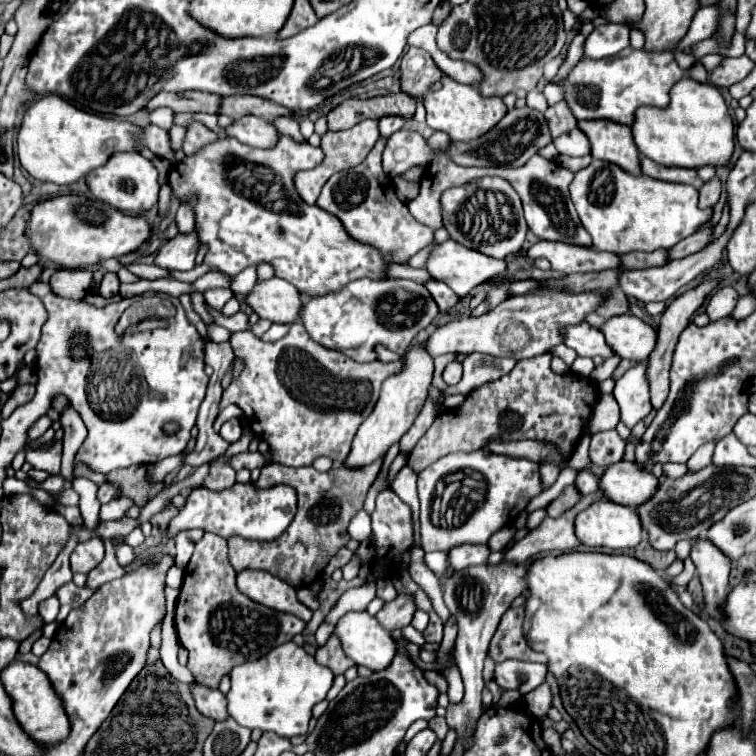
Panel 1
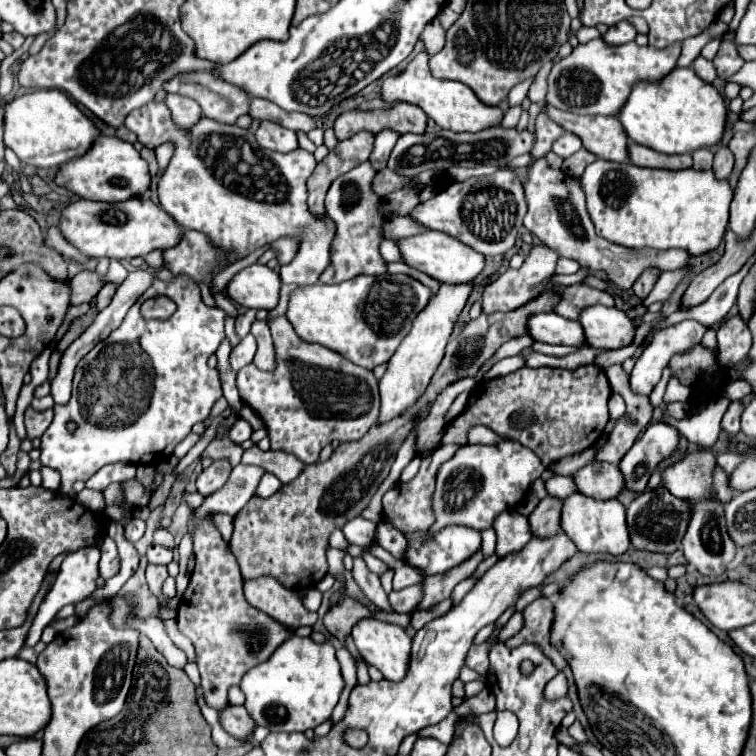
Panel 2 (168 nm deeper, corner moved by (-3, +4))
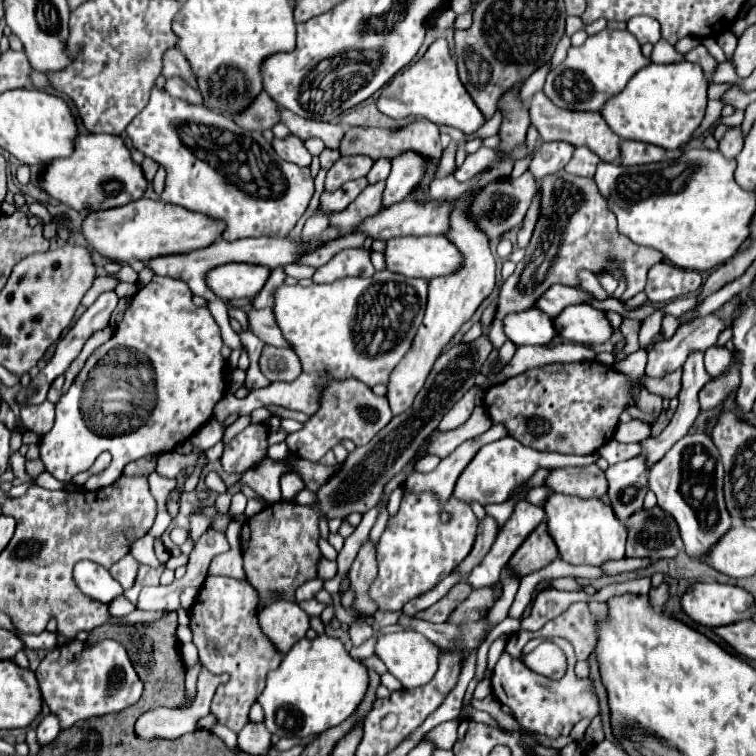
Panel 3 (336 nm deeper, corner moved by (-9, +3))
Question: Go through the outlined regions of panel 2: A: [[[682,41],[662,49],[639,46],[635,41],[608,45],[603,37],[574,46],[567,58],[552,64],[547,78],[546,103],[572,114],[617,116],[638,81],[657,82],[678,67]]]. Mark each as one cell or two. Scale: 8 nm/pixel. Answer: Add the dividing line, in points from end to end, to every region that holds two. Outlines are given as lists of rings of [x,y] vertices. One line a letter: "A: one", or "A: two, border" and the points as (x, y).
A: one

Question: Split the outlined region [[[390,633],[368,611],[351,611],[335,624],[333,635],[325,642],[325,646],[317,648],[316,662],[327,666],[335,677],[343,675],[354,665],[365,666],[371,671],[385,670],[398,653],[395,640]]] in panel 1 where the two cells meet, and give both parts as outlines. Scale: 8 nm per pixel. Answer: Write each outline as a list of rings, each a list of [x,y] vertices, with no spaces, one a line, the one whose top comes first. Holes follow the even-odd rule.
[[[351,611],[342,616],[335,624],[333,635],[339,639],[339,644],[344,654],[352,659],[354,665],[365,666],[371,671],[380,671],[387,669],[391,665],[393,658],[398,650],[395,640],[390,636],[388,630],[385,630],[375,616],[371,616],[368,611]]]
[[[331,635],[328,638],[328,642],[325,642],[324,647],[317,649],[315,653],[316,662],[319,662],[320,665],[327,666],[334,673],[335,677],[343,675],[351,666],[354,666],[352,659],[344,654],[339,644],[339,639],[335,638],[335,635]]]

